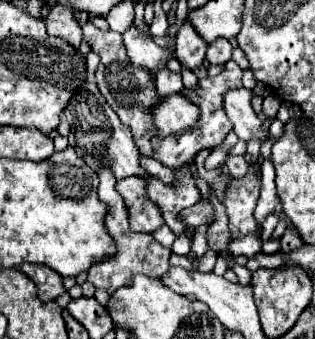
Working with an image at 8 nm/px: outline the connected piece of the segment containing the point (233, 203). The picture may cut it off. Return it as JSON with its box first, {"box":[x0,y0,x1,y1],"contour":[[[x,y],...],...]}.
{"box":[224,163,262,239],"contour":[[[248,163],[244,179],[230,179],[224,191],[224,207],[230,221],[230,237],[242,239],[246,235],[260,235],[262,225],[254,219],[254,205],[260,193],[260,173],[254,163]]]}

